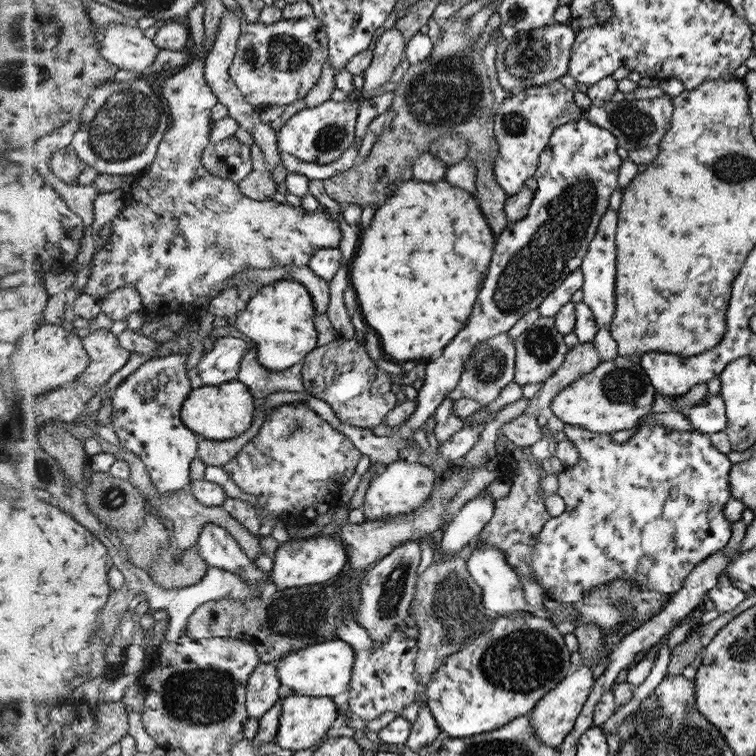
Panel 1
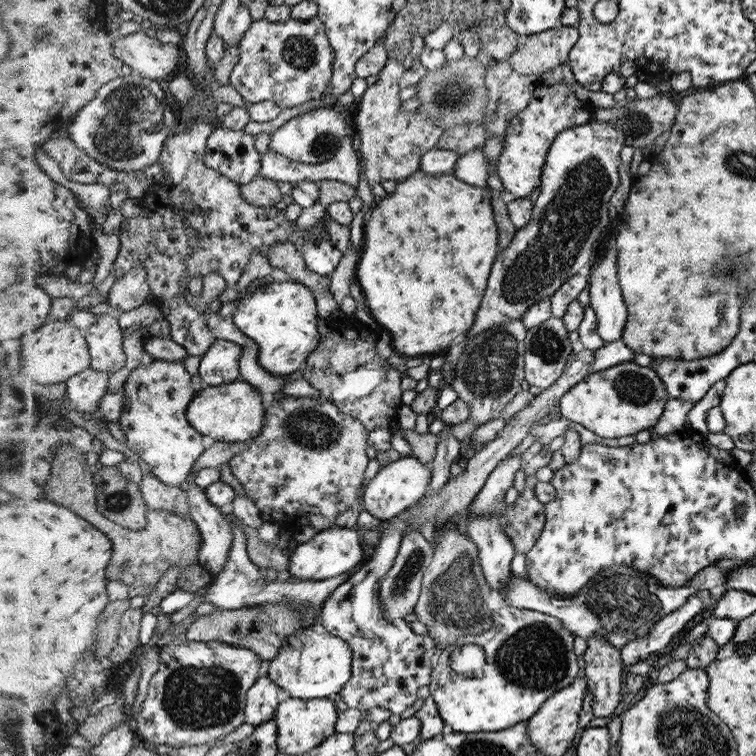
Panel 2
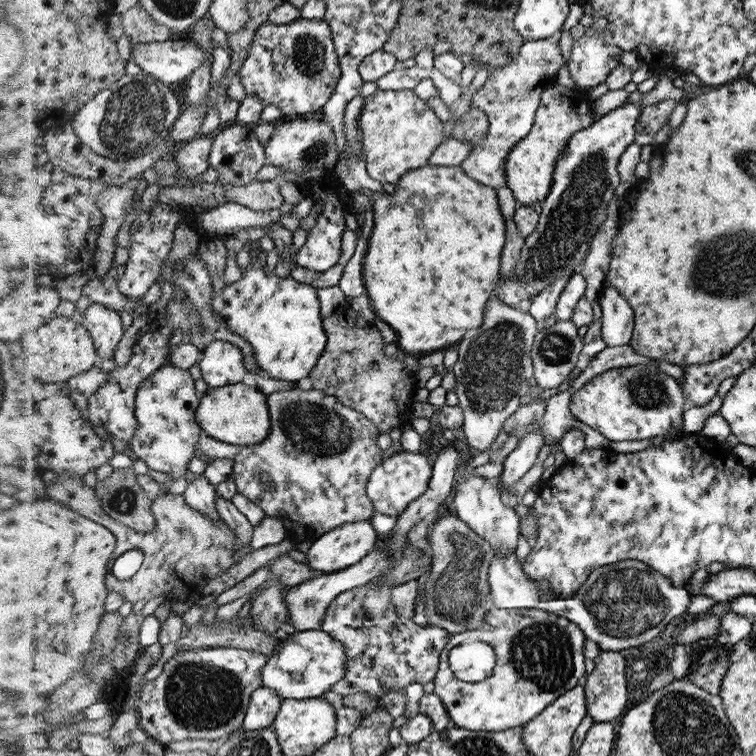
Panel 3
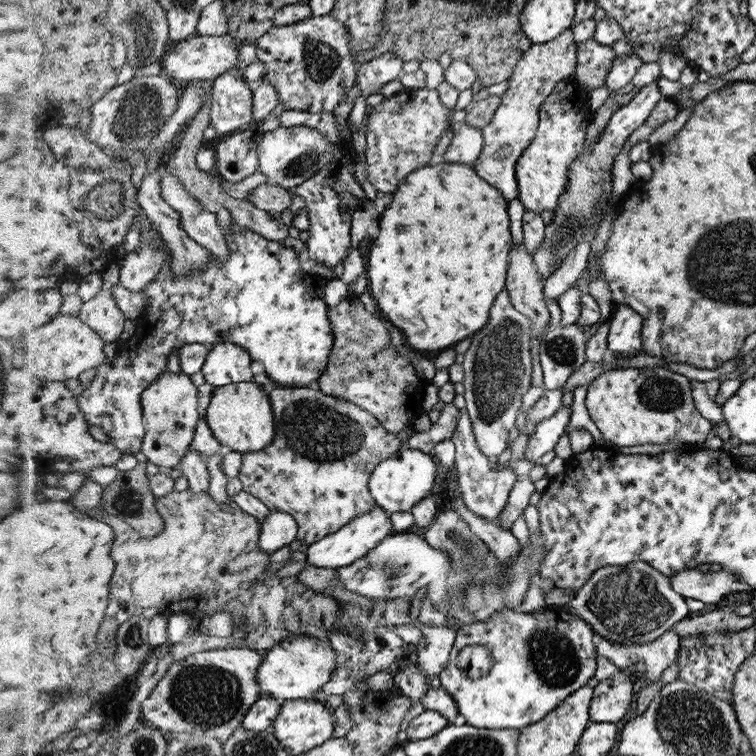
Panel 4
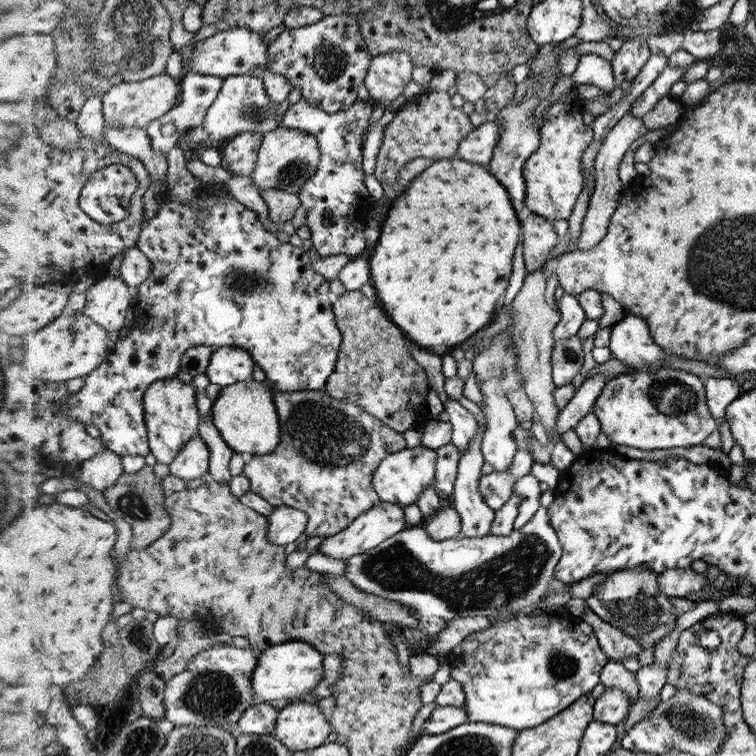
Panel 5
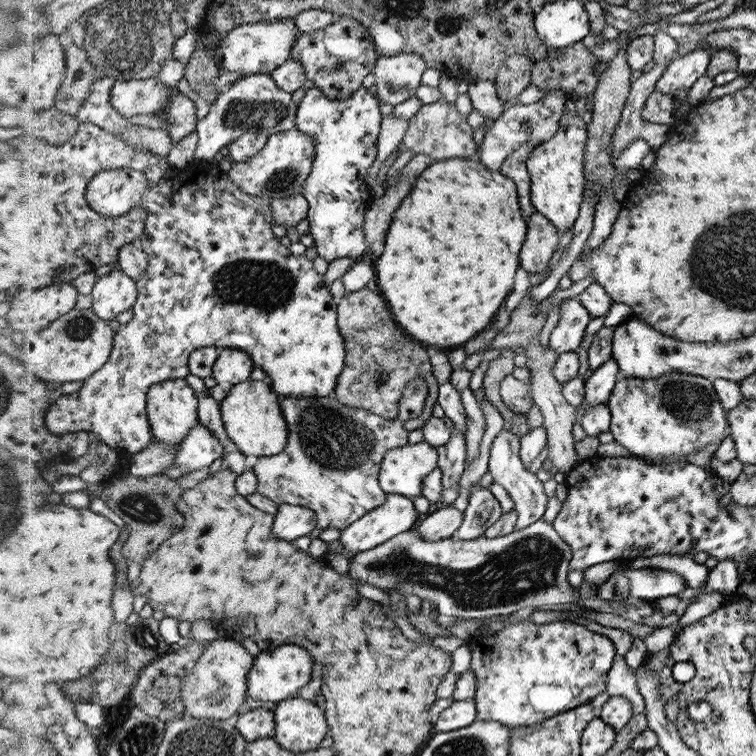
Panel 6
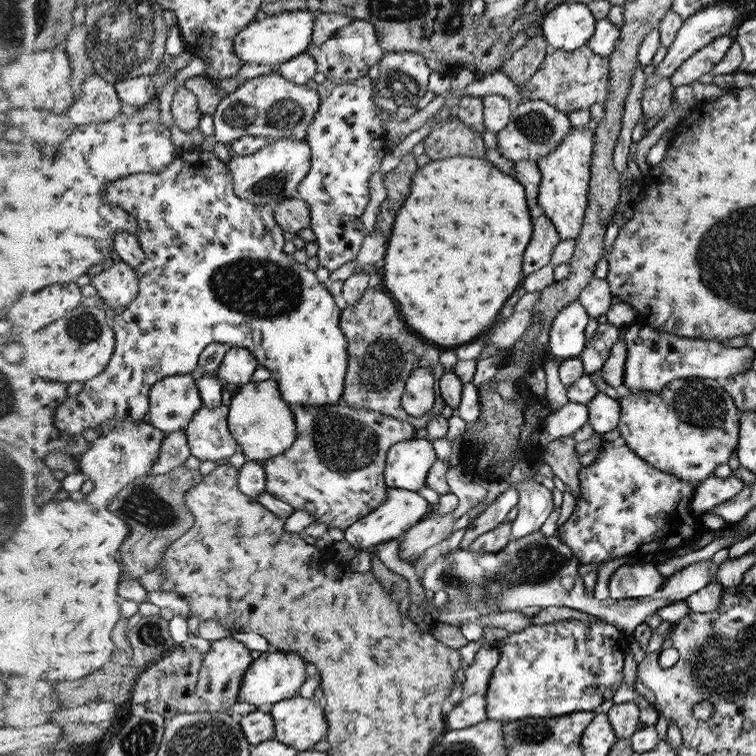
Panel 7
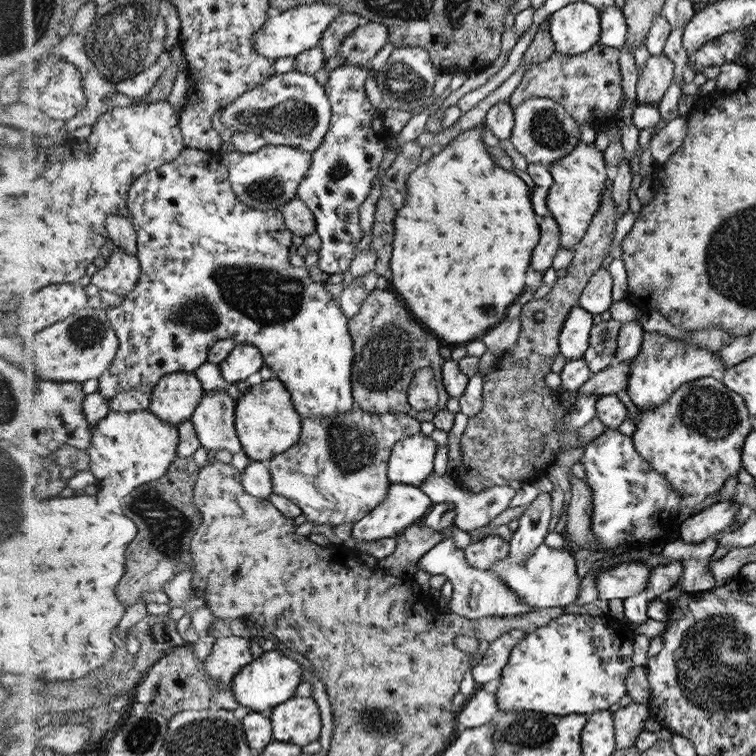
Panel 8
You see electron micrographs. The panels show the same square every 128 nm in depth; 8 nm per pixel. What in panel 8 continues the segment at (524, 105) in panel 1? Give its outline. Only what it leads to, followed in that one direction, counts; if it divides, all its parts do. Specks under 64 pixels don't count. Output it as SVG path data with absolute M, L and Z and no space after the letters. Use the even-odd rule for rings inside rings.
M581 140L570 154L548 165L548 169L554 182L546 197L547 207L560 229L560 247L572 249L587 236L586 230L599 210L610 171L604 161L603 152L594 143L586 144Z

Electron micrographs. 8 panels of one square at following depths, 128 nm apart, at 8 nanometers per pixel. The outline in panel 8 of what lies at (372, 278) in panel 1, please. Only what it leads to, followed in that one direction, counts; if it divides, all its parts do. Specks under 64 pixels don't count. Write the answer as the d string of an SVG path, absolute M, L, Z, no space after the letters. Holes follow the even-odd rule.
M478 126L461 132L438 154L412 172L407 180L408 198L406 198L406 204L402 210L399 210L400 218L395 218L396 254L392 254L390 284L404 298L404 302L408 302L408 308L412 310L412 314L416 314L416 318L424 326L428 326L438 338L441 338L448 348L454 347L454 344L478 340L480 334L484 334L488 328L492 328L494 324L498 324L504 318L506 308L522 294L522 290L526 289L526 268L530 268L530 254L534 252L535 246L540 240L540 226L536 222L534 204L530 202L530 188L526 186L524 180L520 180L516 174L512 174L512 171L506 172L505 168L496 164L491 154L486 152L487 145L482 142L480 134Z

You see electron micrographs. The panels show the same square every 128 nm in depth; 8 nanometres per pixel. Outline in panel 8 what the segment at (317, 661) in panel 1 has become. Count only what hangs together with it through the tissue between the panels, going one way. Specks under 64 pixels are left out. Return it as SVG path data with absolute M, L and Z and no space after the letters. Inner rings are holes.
M266 651L264 654L251 662L235 678L232 692L240 704L249 708L252 712L269 713L275 706L282 705L283 702L290 701L296 696L298 686L302 683L302 666L281 651Z

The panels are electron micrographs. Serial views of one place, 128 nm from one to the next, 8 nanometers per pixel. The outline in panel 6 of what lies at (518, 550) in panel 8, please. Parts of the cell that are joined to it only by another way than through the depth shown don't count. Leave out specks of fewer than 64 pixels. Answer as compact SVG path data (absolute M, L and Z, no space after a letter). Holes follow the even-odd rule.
M503 428L500 434L494 438L494 442L492 442L490 460L488 460L488 471L492 475L494 482L506 488L511 496L511 500L514 502L514 509L517 514L515 528L518 530L532 524L536 520L542 519L549 501L548 496L544 493L543 483L523 466L520 459L520 450L520 438L516 434L512 434L510 430Z

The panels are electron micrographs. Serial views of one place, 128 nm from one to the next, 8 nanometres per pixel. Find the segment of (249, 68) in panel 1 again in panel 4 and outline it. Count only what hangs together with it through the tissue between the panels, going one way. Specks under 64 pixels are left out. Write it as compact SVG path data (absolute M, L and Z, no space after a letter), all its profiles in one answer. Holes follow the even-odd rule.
M330 14L274 27L257 42L259 58L267 69L260 82L275 84L278 101L286 110L334 112L340 102L348 100L357 82L358 62L351 53L349 41L348 28Z

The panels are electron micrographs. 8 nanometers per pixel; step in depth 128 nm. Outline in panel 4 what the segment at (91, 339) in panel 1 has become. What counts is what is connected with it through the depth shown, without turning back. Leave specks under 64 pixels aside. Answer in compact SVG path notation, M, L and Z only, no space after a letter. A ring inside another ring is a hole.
M102 289L97 296L84 303L80 318L88 323L106 342L118 342L126 330L127 314L119 307L119 302L116 300L112 289Z

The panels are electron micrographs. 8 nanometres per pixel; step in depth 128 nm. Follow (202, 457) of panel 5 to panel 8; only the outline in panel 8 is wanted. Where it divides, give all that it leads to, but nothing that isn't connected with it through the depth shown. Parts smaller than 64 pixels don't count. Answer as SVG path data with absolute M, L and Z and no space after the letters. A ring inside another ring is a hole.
M227 389L208 392L192 418L198 437L209 453L226 450L238 454L244 449L237 429L238 400Z

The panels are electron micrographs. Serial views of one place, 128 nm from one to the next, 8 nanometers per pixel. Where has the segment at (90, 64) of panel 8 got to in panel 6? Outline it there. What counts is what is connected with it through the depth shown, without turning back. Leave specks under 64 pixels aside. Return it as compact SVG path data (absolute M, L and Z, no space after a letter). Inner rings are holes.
M104 75L100 80L94 82L94 86L92 86L92 94L90 94L88 102L84 104L84 108L80 110L78 121L82 120L83 124L93 123L110 131L124 131L124 135L126 135L125 140L127 140L128 143L137 145L142 150L155 152L162 158L169 157L175 141L171 137L171 131L169 128L170 123L168 123L168 119L166 119L167 114L165 114L165 121L167 122L167 126L165 126L166 130L154 130L152 127L145 127L144 125L132 125L125 119L125 116L111 104L113 90L117 81L118 80L115 78Z

